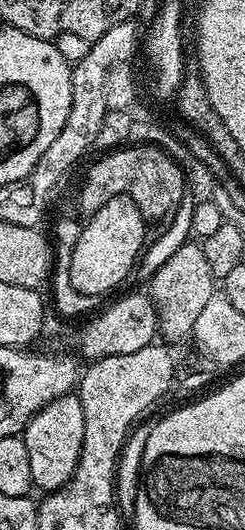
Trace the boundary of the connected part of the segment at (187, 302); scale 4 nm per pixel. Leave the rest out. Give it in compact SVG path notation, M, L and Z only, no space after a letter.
M187 240L184 246L179 246L159 267L155 270L155 275L151 278L151 290L149 297L155 306L155 311L159 317L159 334L162 341L167 344L179 342L183 337L190 335L197 324L197 316L205 308L205 303L209 301L209 296L217 292L217 280L213 272L209 272L209 260L205 260L205 252L202 245L195 240Z

